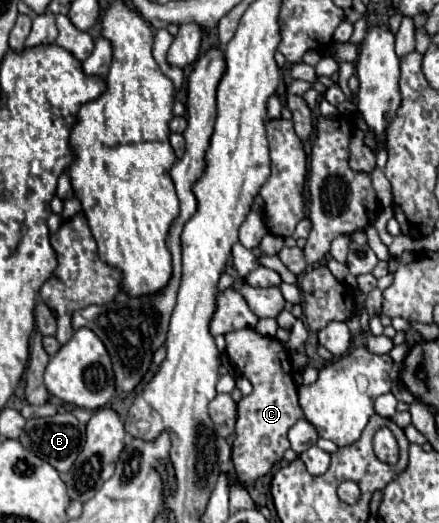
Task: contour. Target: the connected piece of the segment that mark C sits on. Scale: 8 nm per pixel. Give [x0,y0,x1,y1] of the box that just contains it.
[226,328,302,484]

